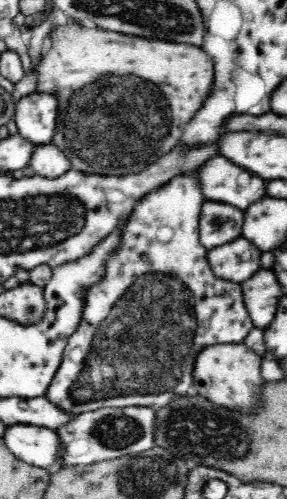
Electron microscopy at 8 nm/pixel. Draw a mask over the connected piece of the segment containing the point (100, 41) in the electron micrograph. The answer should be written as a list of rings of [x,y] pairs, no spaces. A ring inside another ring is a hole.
[[[77,21],[56,27],[49,38],[53,40],[53,47],[38,66],[37,92],[52,93],[58,96],[58,126],[54,130],[52,144],[68,156],[68,160],[72,162],[72,170],[80,170],[80,172],[88,172],[88,174],[103,174],[104,176],[122,176],[122,174],[130,174],[130,172],[140,172],[144,166],[148,166],[156,158],[164,156],[180,140],[188,122],[198,114],[197,112],[205,105],[206,99],[210,98],[214,92],[214,74],[216,74],[214,61],[201,46],[116,34],[114,31],[107,31],[100,27],[85,27]]]

